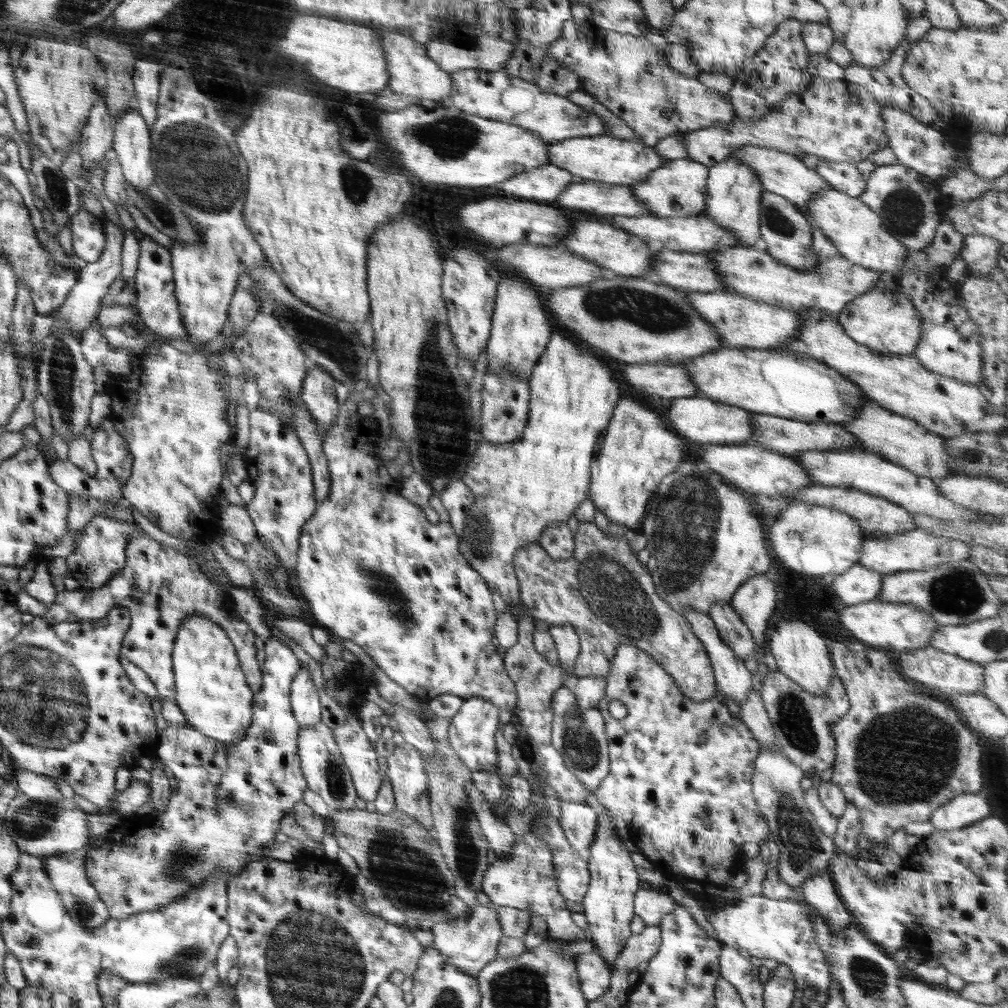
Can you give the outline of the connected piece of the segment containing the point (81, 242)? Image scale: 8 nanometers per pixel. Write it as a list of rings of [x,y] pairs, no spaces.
[[[81,207],[71,218],[74,255],[90,264],[97,262],[106,249],[106,231],[99,217]]]

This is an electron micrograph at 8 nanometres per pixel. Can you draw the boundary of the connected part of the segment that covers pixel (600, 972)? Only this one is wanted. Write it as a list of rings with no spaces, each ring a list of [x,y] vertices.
[[[598,951],[579,954],[576,971],[580,977],[580,989],[589,1002],[599,1000],[609,992],[612,971]]]

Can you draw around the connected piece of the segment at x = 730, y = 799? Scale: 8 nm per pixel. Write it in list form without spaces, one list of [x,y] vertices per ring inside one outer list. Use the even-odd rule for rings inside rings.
[[[624,644],[616,648],[615,656],[609,668],[609,674],[605,679],[605,693],[604,697],[600,699],[598,710],[606,721],[605,730],[608,740],[610,771],[593,794],[610,814],[620,820],[622,833],[626,841],[633,849],[644,855],[652,863],[654,870],[663,872],[668,877],[682,880],[688,887],[695,890],[693,897],[701,902],[704,914],[707,920],[710,920],[712,911],[715,911],[718,907],[730,906],[730,904],[734,904],[738,900],[738,898],[730,897],[734,890],[733,886],[730,885],[730,878],[732,878],[732,875],[741,875],[742,862],[744,860],[742,848],[745,842],[758,843],[759,841],[766,841],[771,834],[770,827],[768,827],[765,816],[754,799],[751,788],[754,773],[753,765],[760,752],[759,743],[741,718],[734,718],[730,714],[730,710],[728,710],[728,706],[722,696],[717,695],[702,702],[690,699],[690,697],[680,692],[676,681],[672,680],[672,676],[663,669],[663,666],[656,662],[652,655],[644,652],[644,650],[640,650],[640,648],[636,648],[636,646]],[[611,700],[620,700],[620,702],[624,703],[624,706],[628,709],[626,718],[618,721],[613,720],[608,711],[608,705]]]

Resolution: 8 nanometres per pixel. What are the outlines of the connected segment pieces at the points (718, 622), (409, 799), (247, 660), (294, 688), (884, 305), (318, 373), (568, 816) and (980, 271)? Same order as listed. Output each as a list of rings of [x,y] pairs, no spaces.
[[[720,601],[714,603],[710,607],[710,618],[714,621],[720,639],[724,644],[732,648],[732,652],[736,653],[736,657],[744,660],[744,657],[754,656],[756,643],[754,637],[748,630],[748,626],[736,613],[730,601]]]
[[[404,743],[388,756],[388,779],[392,787],[395,809],[408,813],[420,825],[432,831],[427,775],[423,759],[416,748]]]
[[[141,535],[128,542],[126,562],[122,570],[105,583],[104,587],[65,589],[58,592],[48,606],[23,590],[16,596],[19,598],[20,610],[52,623],[94,621],[104,617],[114,607],[129,610],[131,626],[123,638],[124,656],[146,672],[162,698],[174,698],[175,694],[172,649],[180,623],[184,621],[185,616],[204,615],[220,625],[228,639],[234,643],[240,668],[250,690],[257,693],[262,686],[262,671],[256,659],[257,648],[254,645],[255,634],[246,621],[235,615],[235,604],[230,594],[225,593],[216,583],[212,583],[194,559],[180,554],[152,537]]]
[[[303,665],[292,681],[290,700],[293,714],[301,728],[313,726],[321,721],[318,689],[312,681],[310,672]]]
[[[891,277],[876,281],[876,286],[863,296],[853,299],[835,317],[852,340],[881,355],[913,353],[922,334],[919,311],[912,300],[904,294],[899,281]]]
[[[314,365],[307,371],[301,385],[300,398],[318,428],[330,429],[338,417],[340,405],[344,404],[350,388],[335,380],[323,366]]]
[[[561,802],[559,825],[568,843],[581,857],[587,857],[590,846],[596,837],[598,814],[586,803]]]
[[[965,235],[960,254],[967,265],[967,278],[987,278],[997,268],[1002,246],[988,235]]]

